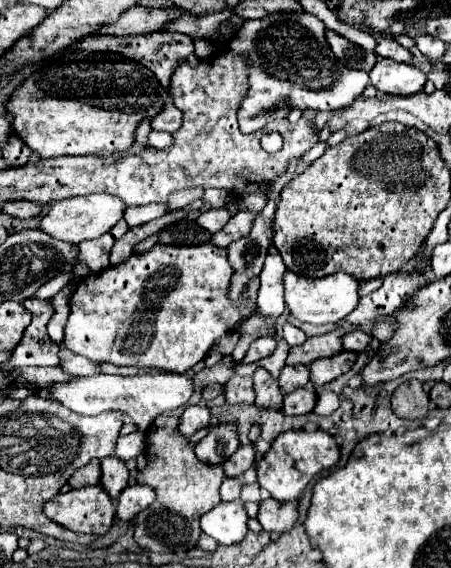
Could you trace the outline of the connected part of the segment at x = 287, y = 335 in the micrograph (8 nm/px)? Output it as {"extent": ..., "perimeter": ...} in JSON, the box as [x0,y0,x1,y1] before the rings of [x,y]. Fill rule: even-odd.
{"extent":[284,322,306,346],"perimeter":[[[286,322],[284,324],[284,340],[288,342],[288,346],[298,346],[298,344],[302,344],[306,340],[306,334],[300,328]]]}

